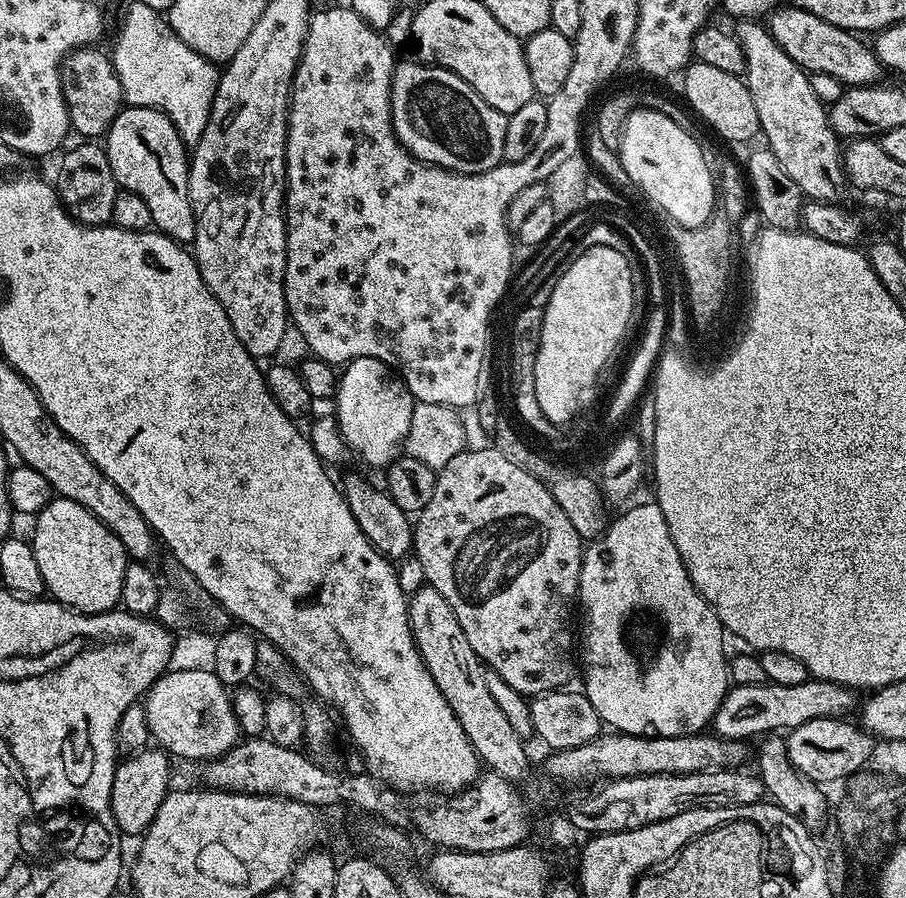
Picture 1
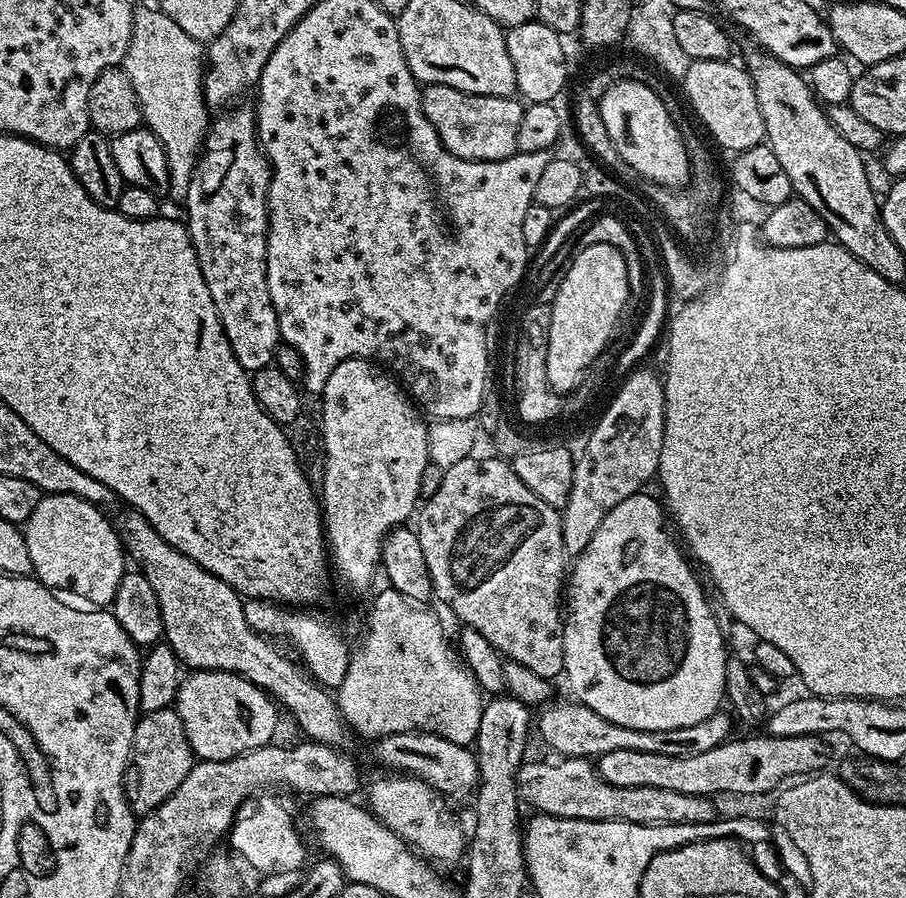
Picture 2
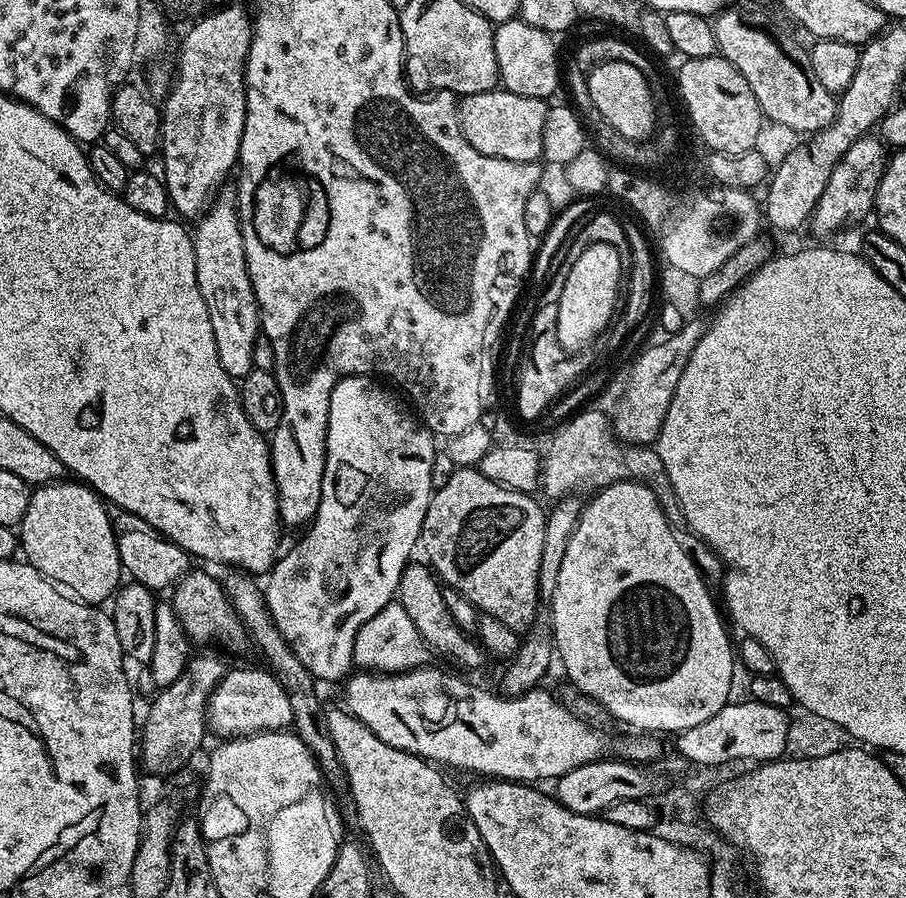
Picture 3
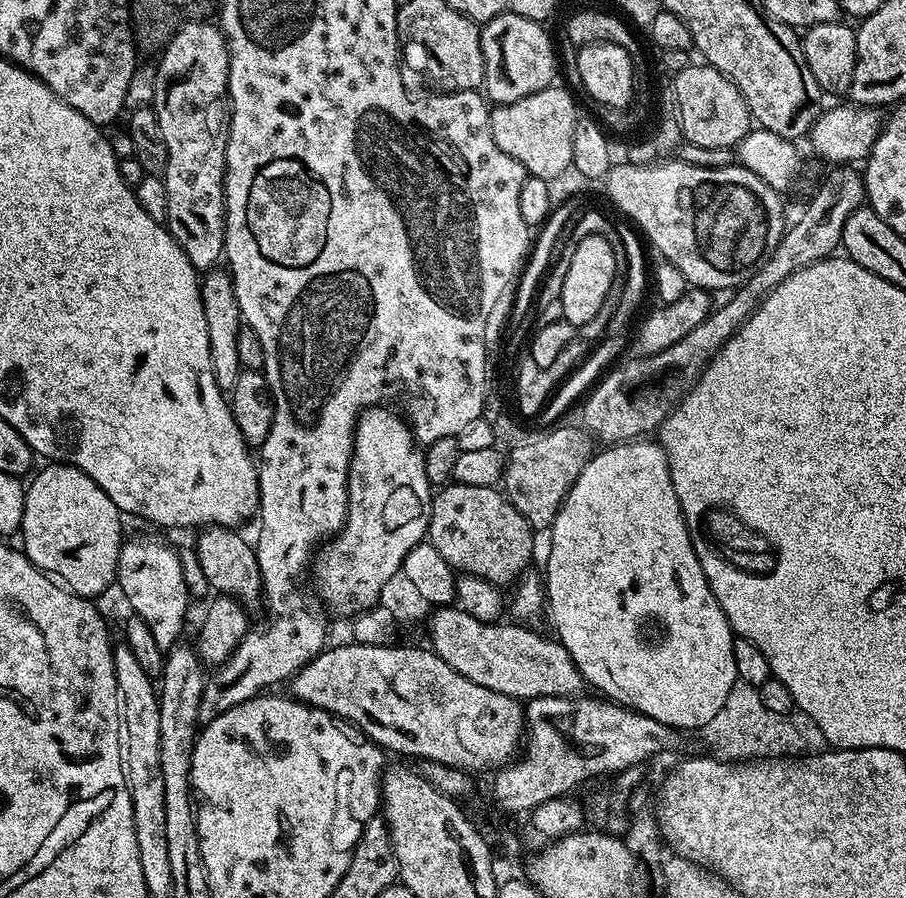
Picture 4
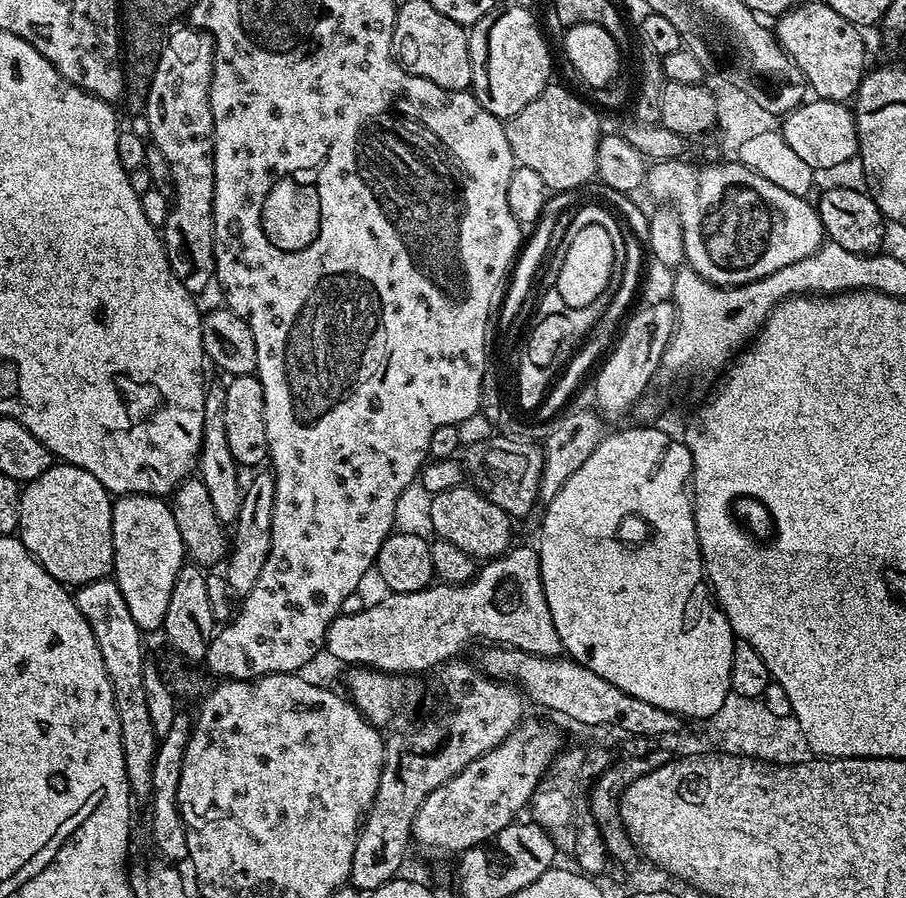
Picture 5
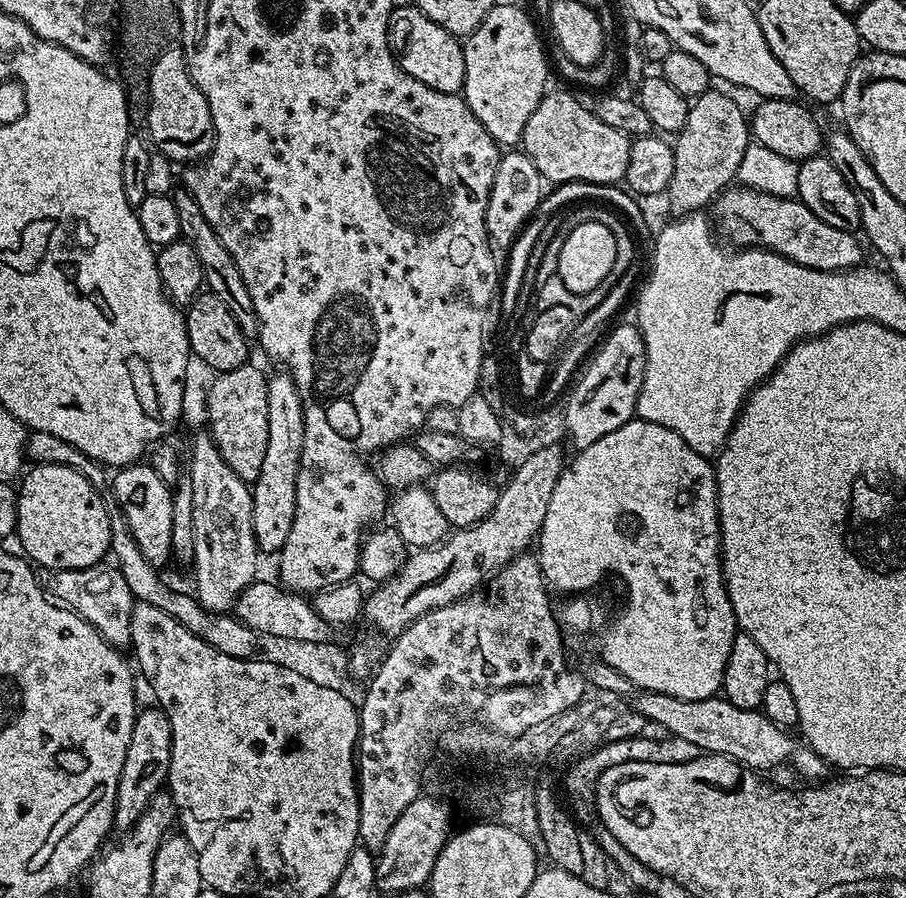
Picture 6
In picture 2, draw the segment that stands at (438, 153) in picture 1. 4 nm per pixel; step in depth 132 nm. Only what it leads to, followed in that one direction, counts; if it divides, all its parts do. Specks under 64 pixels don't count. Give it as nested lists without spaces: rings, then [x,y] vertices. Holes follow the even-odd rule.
[[[429,84],[420,93],[420,109],[440,135],[442,146],[458,158],[505,160],[517,153],[518,126],[522,123],[525,110],[519,99],[512,96],[475,96],[450,86]]]

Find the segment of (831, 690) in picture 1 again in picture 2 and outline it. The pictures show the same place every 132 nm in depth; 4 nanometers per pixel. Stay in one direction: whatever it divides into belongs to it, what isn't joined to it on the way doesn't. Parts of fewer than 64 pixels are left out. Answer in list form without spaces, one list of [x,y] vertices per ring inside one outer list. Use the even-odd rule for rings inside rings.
[[[553,703],[545,707],[541,711],[545,712],[541,716],[539,713],[538,716],[541,738],[556,751],[553,753],[560,756],[598,758],[610,750],[646,750],[646,754],[670,754],[673,758],[686,758],[690,754],[702,754],[705,750],[714,750],[714,746],[724,743],[733,735],[733,717],[724,710],[710,714],[710,718],[702,718],[702,722],[694,722],[694,726],[678,726],[674,730],[655,732],[654,730],[634,730],[626,726],[618,726],[594,714],[594,710],[590,710],[584,704],[571,703]]]

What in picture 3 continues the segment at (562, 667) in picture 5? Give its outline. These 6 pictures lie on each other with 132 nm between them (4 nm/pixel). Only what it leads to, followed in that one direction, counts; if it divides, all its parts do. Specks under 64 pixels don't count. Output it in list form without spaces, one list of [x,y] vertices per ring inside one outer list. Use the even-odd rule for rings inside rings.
[[[409,562],[402,570],[400,585],[396,588],[398,602],[410,614],[410,622],[418,629],[418,634],[428,644],[433,653],[445,656],[464,668],[480,668],[486,659],[486,652],[483,647],[469,633],[460,629],[454,618],[451,617],[450,609],[446,606],[443,597],[444,588],[435,572],[427,563]],[[473,640],[473,641],[472,641]]]

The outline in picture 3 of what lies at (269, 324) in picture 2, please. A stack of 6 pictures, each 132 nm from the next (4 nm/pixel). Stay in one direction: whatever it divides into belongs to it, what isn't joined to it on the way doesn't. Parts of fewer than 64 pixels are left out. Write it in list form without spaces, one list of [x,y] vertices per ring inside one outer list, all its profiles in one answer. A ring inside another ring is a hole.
[[[231,195],[222,196],[199,217],[197,224],[200,225],[197,226],[196,232],[194,228],[192,245],[196,255],[198,290],[206,302],[210,326],[214,326],[218,362],[222,362],[222,370],[226,370],[226,374],[234,378],[243,378],[253,370],[254,342],[262,335],[260,307],[246,266],[246,250],[242,242],[238,205]]]

